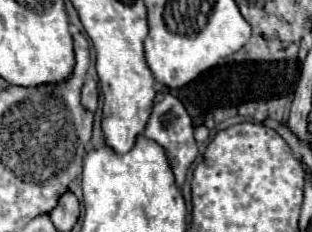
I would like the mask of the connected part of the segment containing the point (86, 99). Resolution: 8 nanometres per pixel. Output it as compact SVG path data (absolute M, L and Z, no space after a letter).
M95 80L85 82L83 90L81 90L81 104L83 104L83 108L89 110L89 112L95 112L97 110L97 100L99 100L97 82Z

